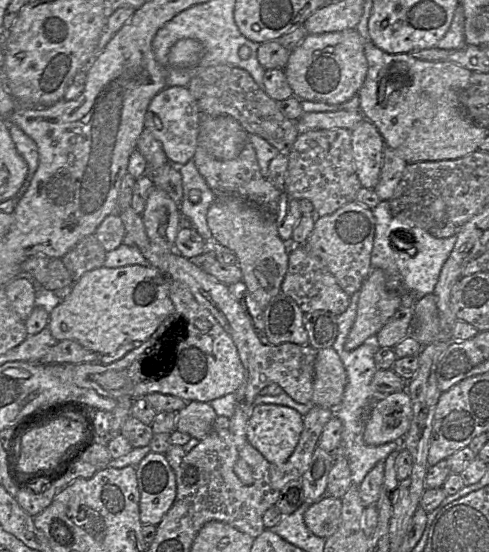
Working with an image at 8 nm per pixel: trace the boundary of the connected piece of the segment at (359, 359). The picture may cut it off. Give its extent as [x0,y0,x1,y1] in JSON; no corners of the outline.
[332,292,403,487]

